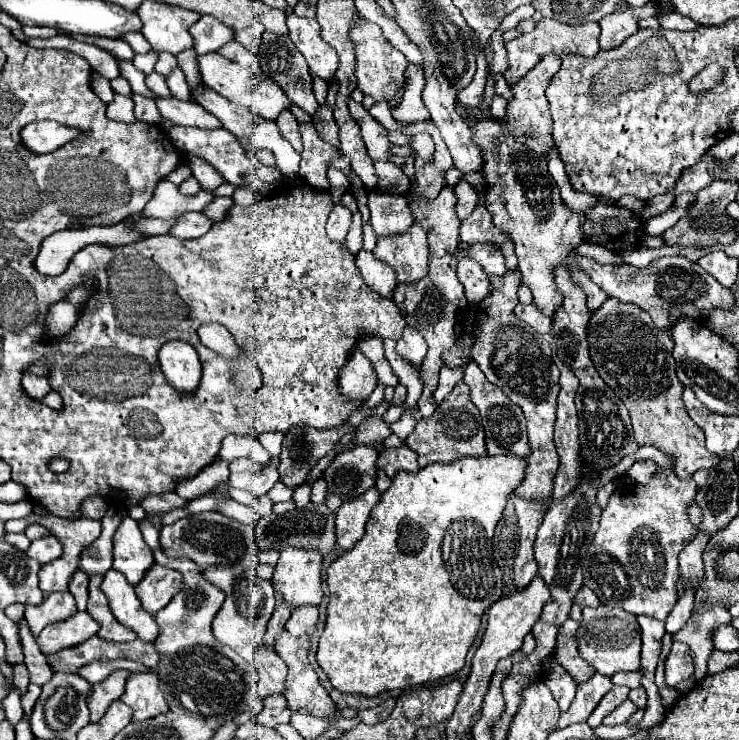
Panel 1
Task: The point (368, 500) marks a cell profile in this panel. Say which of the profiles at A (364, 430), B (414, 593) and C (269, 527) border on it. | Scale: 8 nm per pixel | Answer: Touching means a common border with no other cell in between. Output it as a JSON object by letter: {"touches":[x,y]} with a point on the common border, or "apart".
{"A":"apart","B":{"touches":[364,526]},"C":{"touches":[334,530]}}

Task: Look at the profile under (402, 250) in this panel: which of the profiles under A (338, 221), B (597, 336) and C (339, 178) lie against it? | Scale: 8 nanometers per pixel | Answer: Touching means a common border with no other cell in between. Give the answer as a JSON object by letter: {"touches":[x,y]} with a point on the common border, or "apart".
{"A":"apart","B":"apart","C":"apart"}

